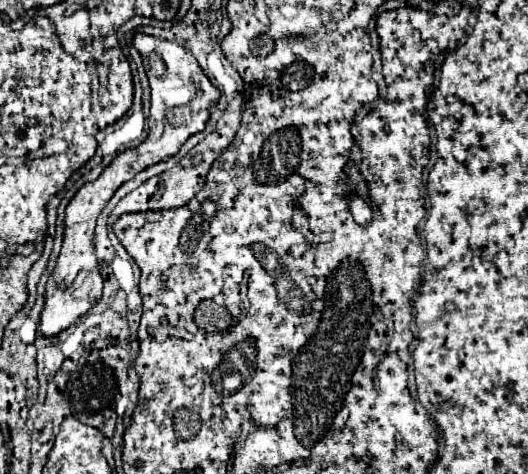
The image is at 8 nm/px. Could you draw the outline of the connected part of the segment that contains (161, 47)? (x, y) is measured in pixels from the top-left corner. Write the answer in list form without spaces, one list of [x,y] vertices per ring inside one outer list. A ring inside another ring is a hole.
[[[135,34],[133,46],[139,50],[143,58],[143,66],[147,70],[147,78],[151,84],[151,116],[149,116],[149,134],[145,142],[137,148],[125,150],[113,158],[113,162],[101,172],[101,176],[93,182],[87,182],[69,202],[65,216],[65,238],[63,248],[57,258],[57,266],[47,280],[45,308],[41,312],[39,332],[47,338],[61,334],[71,324],[75,324],[87,310],[91,310],[103,292],[103,278],[99,274],[99,264],[93,246],[93,230],[95,220],[111,200],[115,190],[127,180],[135,178],[141,170],[161,162],[165,156],[175,156],[179,148],[187,142],[189,136],[201,132],[205,122],[209,120],[211,110],[217,106],[221,92],[209,82],[197,64],[195,56],[185,50],[181,44],[171,40],[153,38],[147,34]],[[177,106],[187,106],[189,110],[173,110]]]

